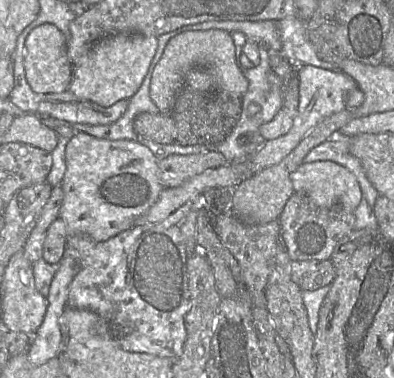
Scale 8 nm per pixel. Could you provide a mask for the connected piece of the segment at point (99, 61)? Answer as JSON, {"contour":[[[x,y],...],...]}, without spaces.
{"contour":[[[121,33],[99,40],[73,65],[68,90],[102,107],[129,100],[138,91],[147,74],[157,50],[157,40],[155,36],[139,33]]]}

